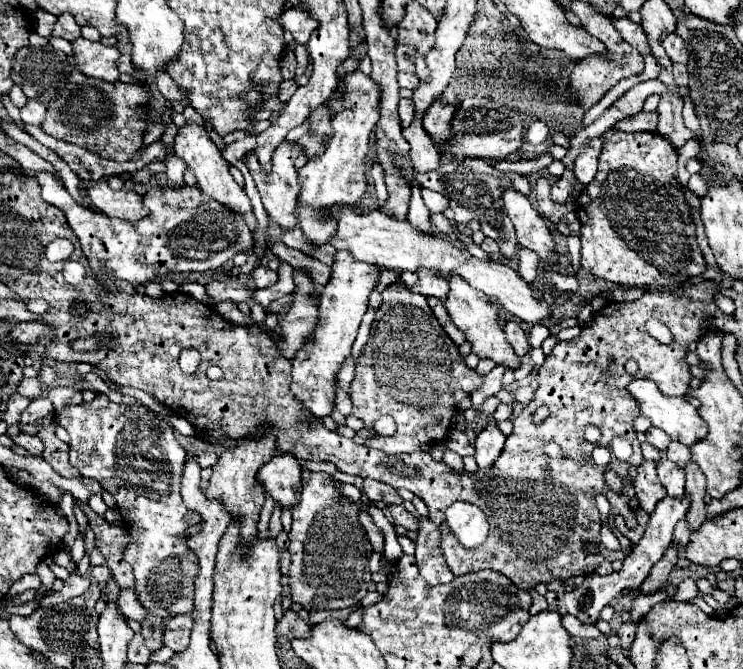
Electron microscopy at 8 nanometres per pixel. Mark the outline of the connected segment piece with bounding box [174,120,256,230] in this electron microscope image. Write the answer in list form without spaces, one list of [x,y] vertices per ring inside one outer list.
[[[186,122],[182,128],[178,128],[178,134],[176,134],[176,140],[174,140],[174,154],[178,158],[182,158],[196,174],[198,178],[198,186],[202,186],[202,192],[204,194],[210,194],[214,200],[230,206],[230,210],[242,214],[250,226],[250,230],[256,228],[256,218],[254,218],[254,212],[252,212],[252,204],[246,196],[246,192],[234,182],[232,174],[228,172],[228,162],[222,158],[218,146],[212,142],[210,138],[210,132],[206,128],[206,124],[196,124],[196,122]]]

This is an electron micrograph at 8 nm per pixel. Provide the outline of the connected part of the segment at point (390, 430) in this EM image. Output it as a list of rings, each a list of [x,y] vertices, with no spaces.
[[[380,416],[380,418],[372,424],[372,428],[374,428],[376,434],[380,434],[380,436],[392,436],[392,434],[396,432],[396,422],[394,422],[390,416]]]

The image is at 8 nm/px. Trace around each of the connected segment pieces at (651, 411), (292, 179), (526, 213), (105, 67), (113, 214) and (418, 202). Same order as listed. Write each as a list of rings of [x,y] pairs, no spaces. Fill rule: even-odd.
[[[634,380],[628,384],[626,388],[634,398],[638,398],[638,404],[640,404],[640,414],[648,416],[652,420],[652,426],[656,428],[662,428],[672,440],[684,444],[684,446],[692,446],[694,442],[706,438],[708,434],[708,424],[700,418],[698,410],[684,398],[670,398],[670,396],[664,396],[660,394],[658,386],[650,380]]]
[[[282,142],[278,146],[278,150],[274,152],[272,156],[272,172],[266,174],[256,158],[254,158],[254,152],[250,156],[246,156],[246,166],[250,168],[250,174],[254,176],[256,180],[256,186],[258,186],[258,192],[262,196],[262,204],[264,204],[264,210],[268,212],[268,216],[284,230],[294,230],[296,228],[296,196],[298,196],[298,172],[294,168],[294,160],[298,158],[300,154],[294,154],[294,142]]]
[[[506,190],[504,208],[516,228],[516,238],[520,246],[534,250],[544,264],[550,264],[550,266],[558,264],[556,248],[554,248],[556,244],[546,224],[546,218],[538,214],[538,210],[530,204],[530,200],[516,190]]]
[[[78,38],[72,42],[72,48],[74,48],[74,62],[82,74],[106,82],[120,80],[120,72],[116,68],[116,60],[120,56],[118,46],[104,46],[102,42],[90,42]]]
[[[96,182],[88,188],[88,196],[94,208],[110,218],[136,222],[148,214],[146,206],[142,206],[142,196],[128,188],[112,190],[106,182]]]
[[[416,182],[412,186],[414,186],[414,190],[412,190],[412,198],[410,198],[408,222],[414,222],[414,226],[418,226],[420,230],[430,230],[432,228],[432,222],[430,222],[430,216],[428,216],[428,208],[422,202],[420,188],[416,186]]]

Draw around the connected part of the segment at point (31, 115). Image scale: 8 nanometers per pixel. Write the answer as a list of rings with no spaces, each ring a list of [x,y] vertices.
[[[28,100],[24,108],[20,108],[20,118],[22,122],[26,124],[34,124],[34,126],[40,126],[42,124],[42,118],[46,114],[46,106],[42,102],[34,102],[34,100]]]

